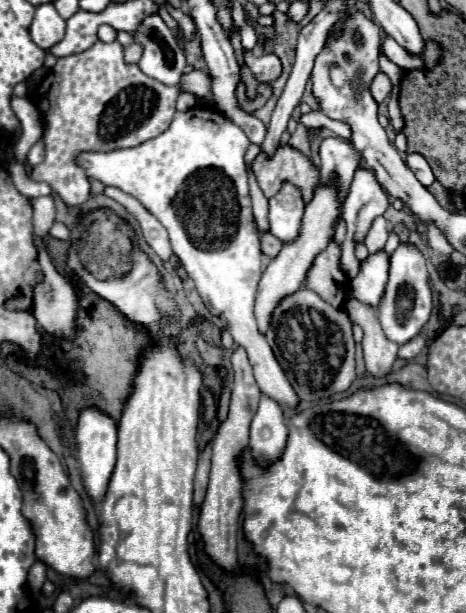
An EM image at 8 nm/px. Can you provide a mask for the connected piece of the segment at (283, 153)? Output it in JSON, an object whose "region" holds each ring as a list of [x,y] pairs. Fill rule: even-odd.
{"region":[[[280,146],[272,158],[260,154],[252,168],[266,198],[274,196],[282,182],[292,182],[302,190],[304,202],[312,200],[314,188],[318,184],[318,170],[302,152],[290,146]]]}

